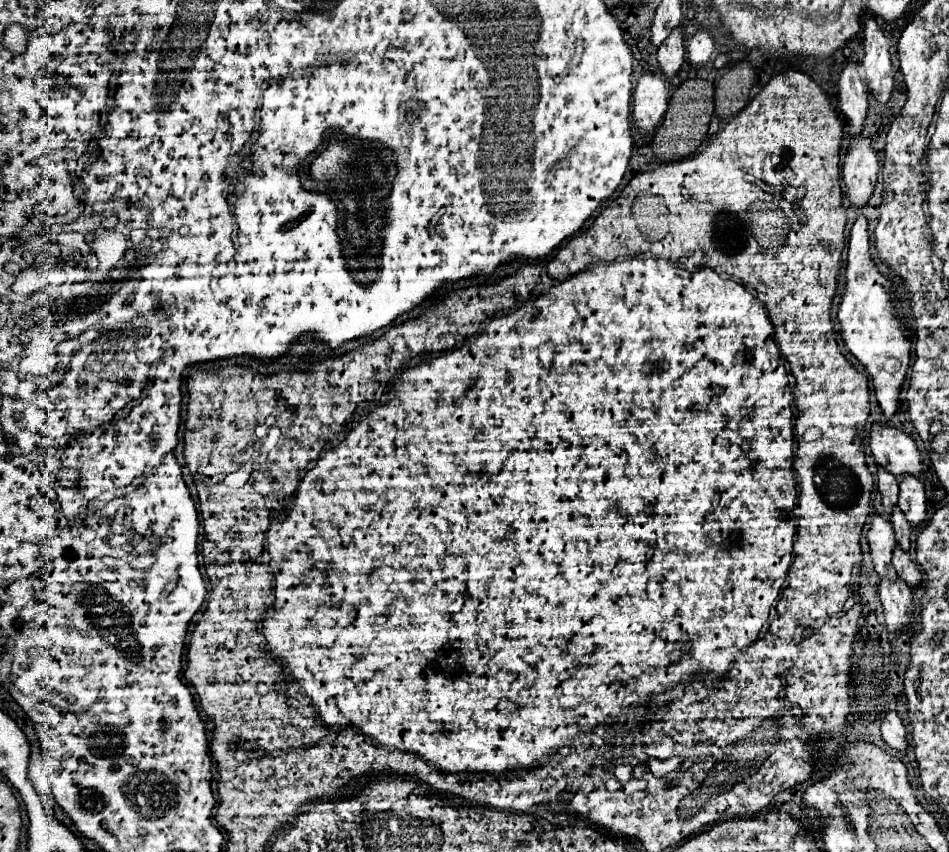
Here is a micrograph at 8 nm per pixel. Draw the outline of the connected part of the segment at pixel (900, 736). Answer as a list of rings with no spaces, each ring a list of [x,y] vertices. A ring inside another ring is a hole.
[[[888,710],[884,716],[882,716],[882,738],[884,742],[894,748],[894,750],[904,750],[908,744],[906,744],[906,728],[902,724],[902,720],[898,718],[898,714],[894,710]]]

